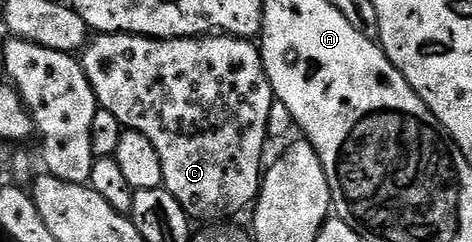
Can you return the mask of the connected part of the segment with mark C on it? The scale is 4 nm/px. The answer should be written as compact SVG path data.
M100 33L83 48L82 62L86 77L96 94L97 104L103 110L114 113L114 117L118 117L118 121L125 129L142 133L142 137L146 137L146 141L150 141L150 145L154 145L154 149L162 161L163 187L171 193L174 201L178 201L178 205L182 205L182 209L188 214L189 219L193 221L201 219L204 225L212 225L217 221L231 220L228 219L231 215L236 215L239 211L244 210L247 212L255 204L256 197L260 194L262 168L265 166L264 142L269 142L270 139L268 122L274 96L270 81L266 77L266 69L260 56L259 46L252 39L237 39L235 35L223 33L213 33L194 39L149 39L147 35Z

